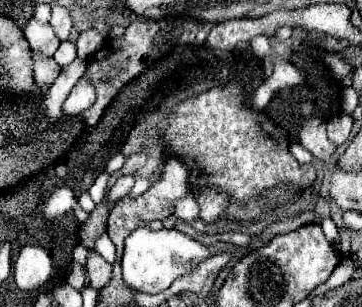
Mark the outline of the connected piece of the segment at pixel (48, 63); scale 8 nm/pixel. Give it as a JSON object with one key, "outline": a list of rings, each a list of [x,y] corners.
{"outline":[[[33,52],[33,60],[35,60],[35,82],[41,88],[41,94],[47,96],[55,78],[61,72],[61,66],[57,66],[53,58],[43,56],[41,52]]]}

